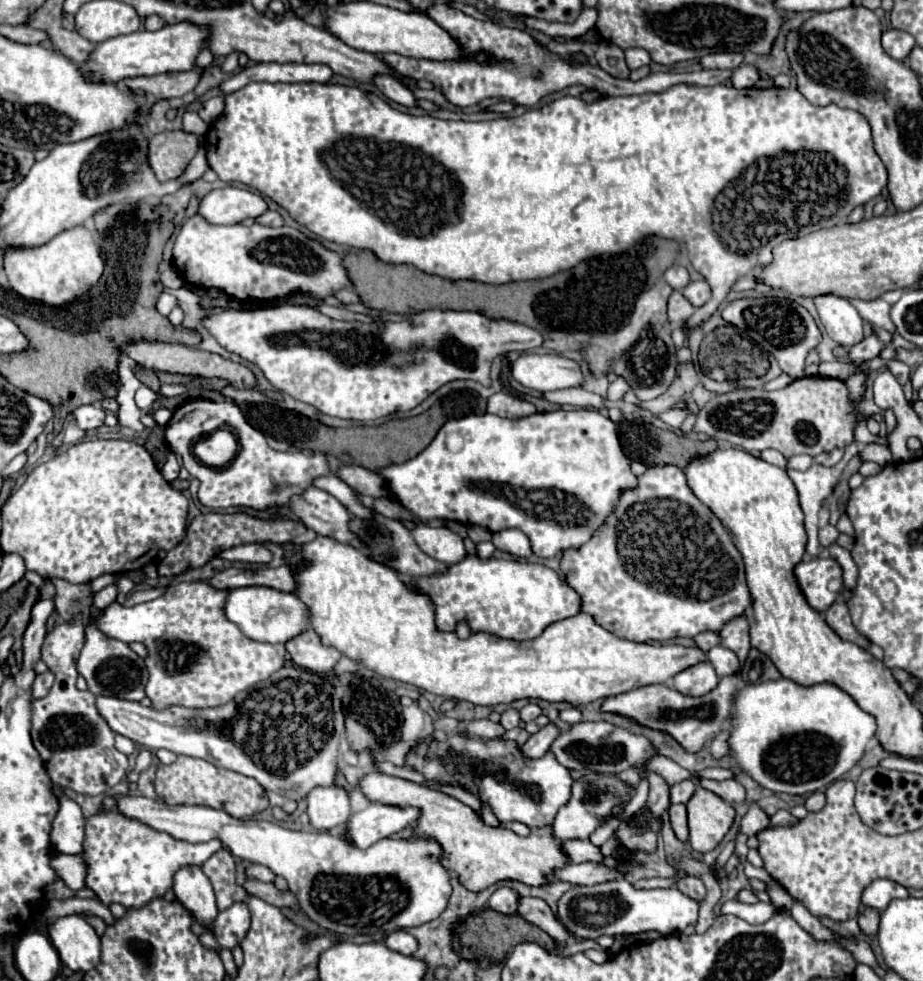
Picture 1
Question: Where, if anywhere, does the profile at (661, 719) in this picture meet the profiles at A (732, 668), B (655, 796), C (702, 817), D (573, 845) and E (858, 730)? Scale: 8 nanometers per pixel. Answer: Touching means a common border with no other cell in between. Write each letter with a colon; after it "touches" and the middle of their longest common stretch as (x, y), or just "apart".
A: touches (730, 675)
B: apart
C: apart
D: apart
E: touches (732, 707)

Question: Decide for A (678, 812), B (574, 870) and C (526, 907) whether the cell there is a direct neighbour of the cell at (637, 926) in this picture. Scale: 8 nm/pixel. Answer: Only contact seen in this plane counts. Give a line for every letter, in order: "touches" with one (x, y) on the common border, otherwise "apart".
A: apart
B: touches (597, 883)
C: touches (563, 924)

